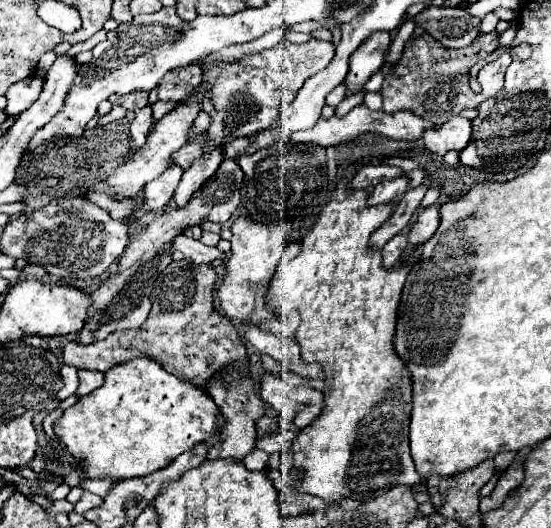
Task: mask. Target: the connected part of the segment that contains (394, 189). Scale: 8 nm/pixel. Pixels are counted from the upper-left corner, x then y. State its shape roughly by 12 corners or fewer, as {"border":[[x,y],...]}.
{"border":[[408,177],[382,181],[368,197],[368,205],[390,203],[404,195]]}

